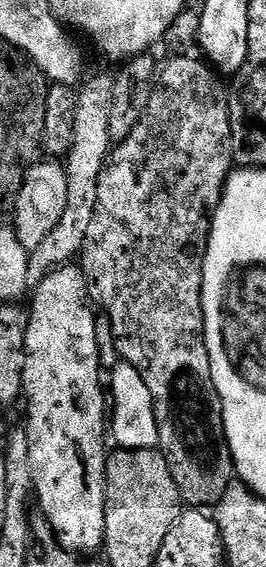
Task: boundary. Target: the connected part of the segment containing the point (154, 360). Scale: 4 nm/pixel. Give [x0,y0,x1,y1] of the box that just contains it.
[81,57,237,509]

